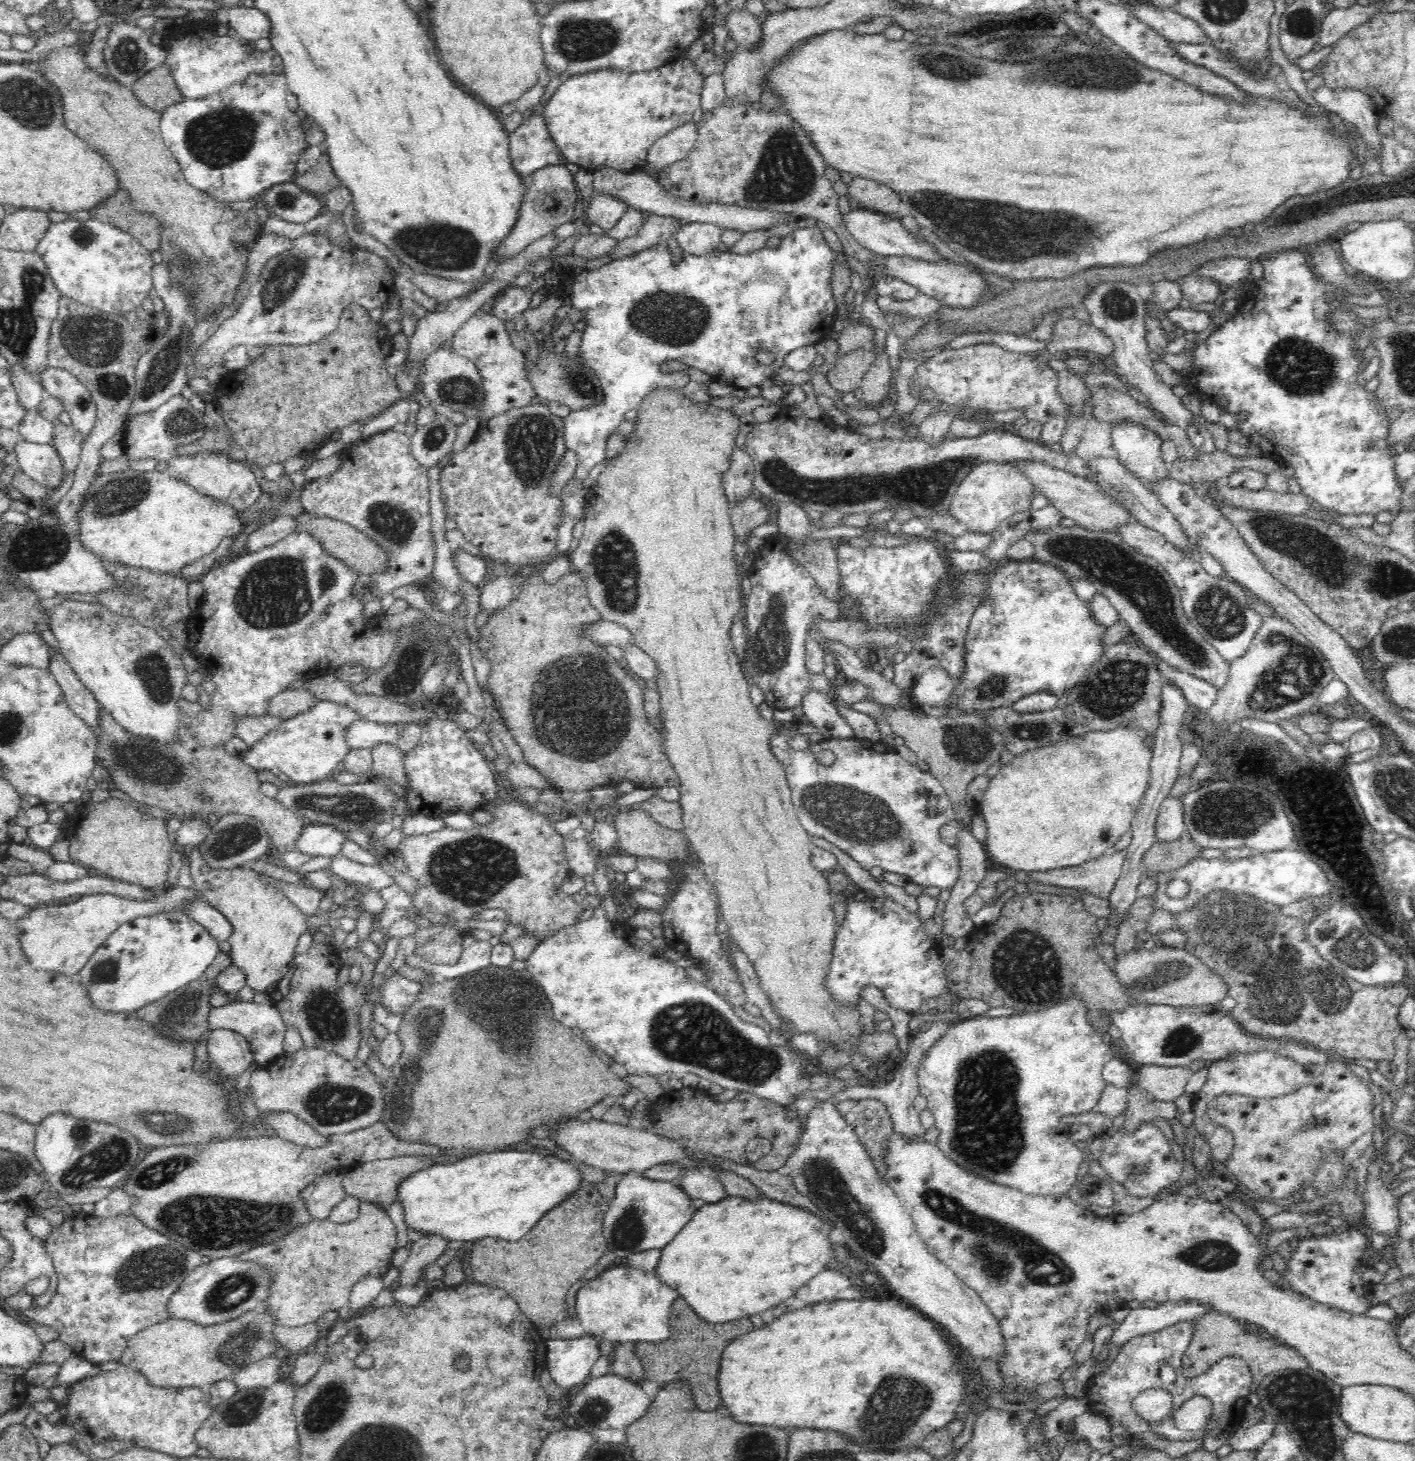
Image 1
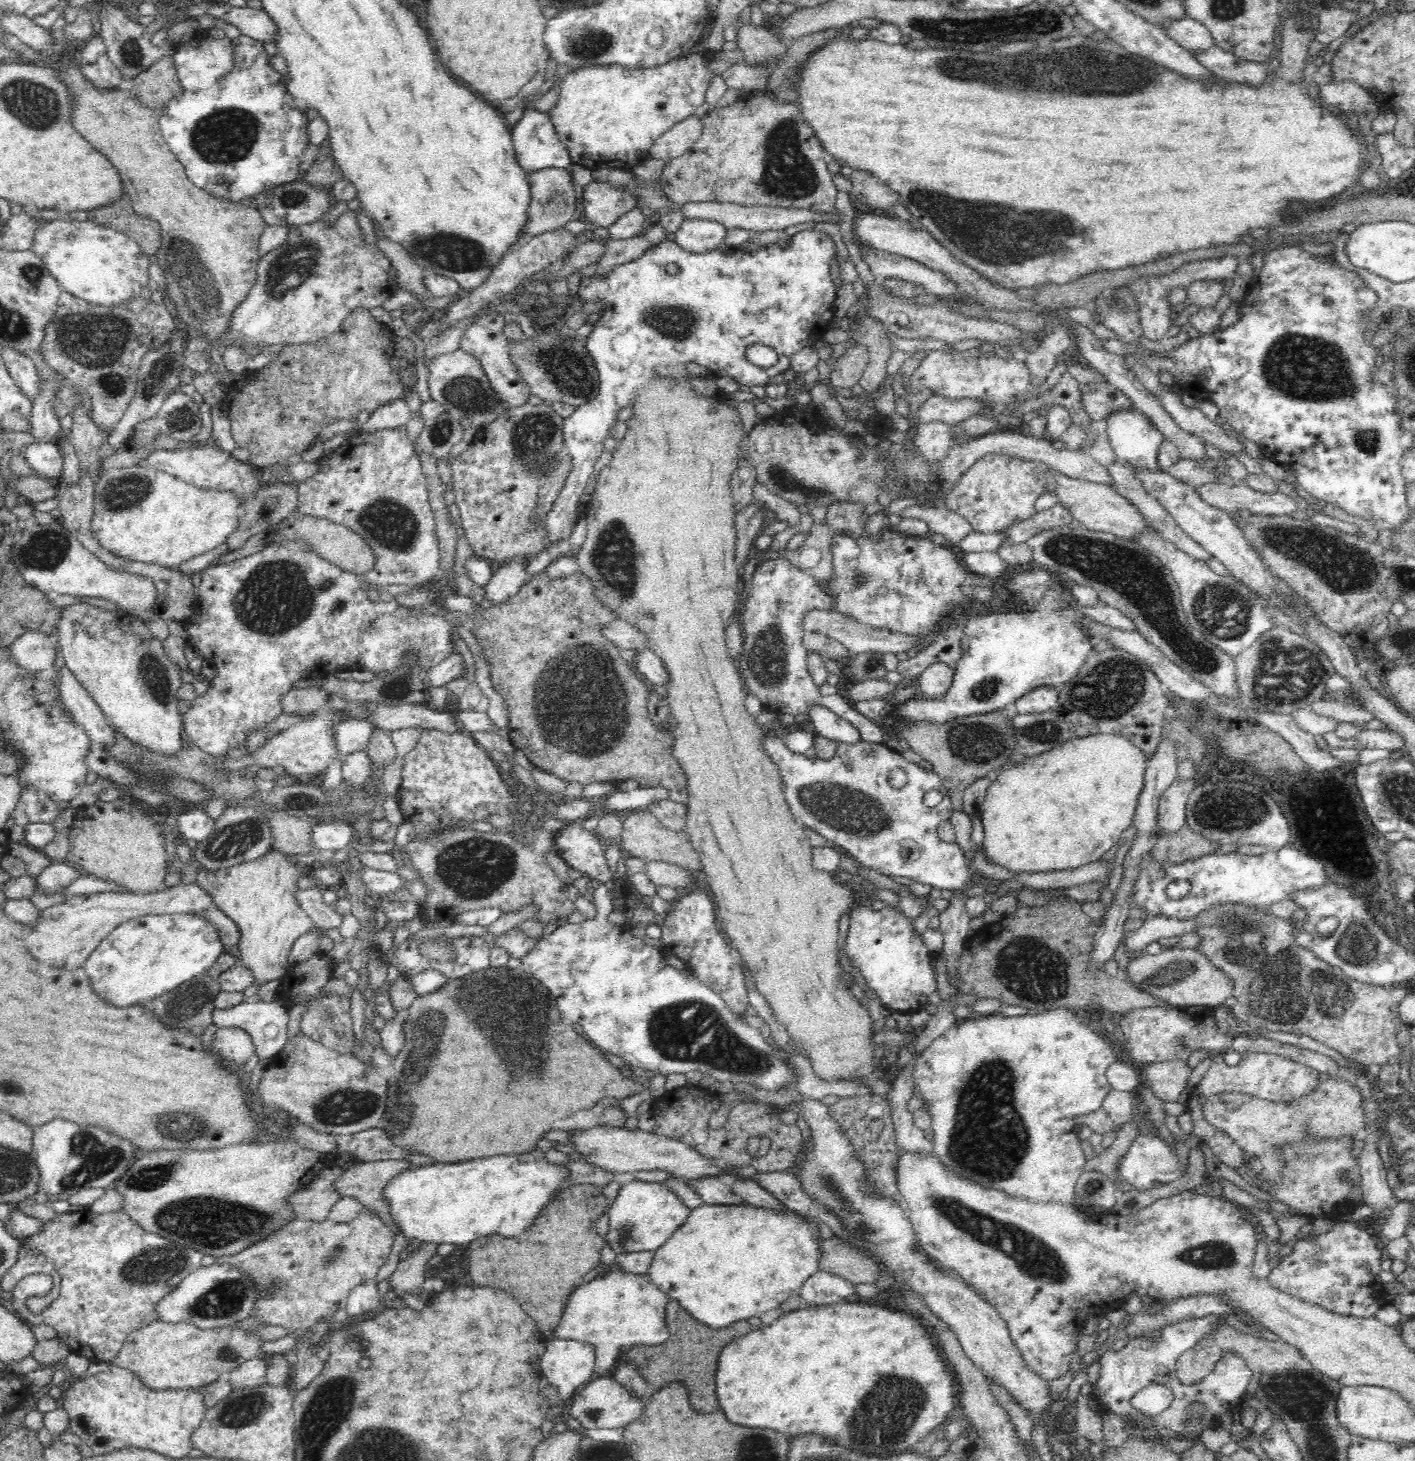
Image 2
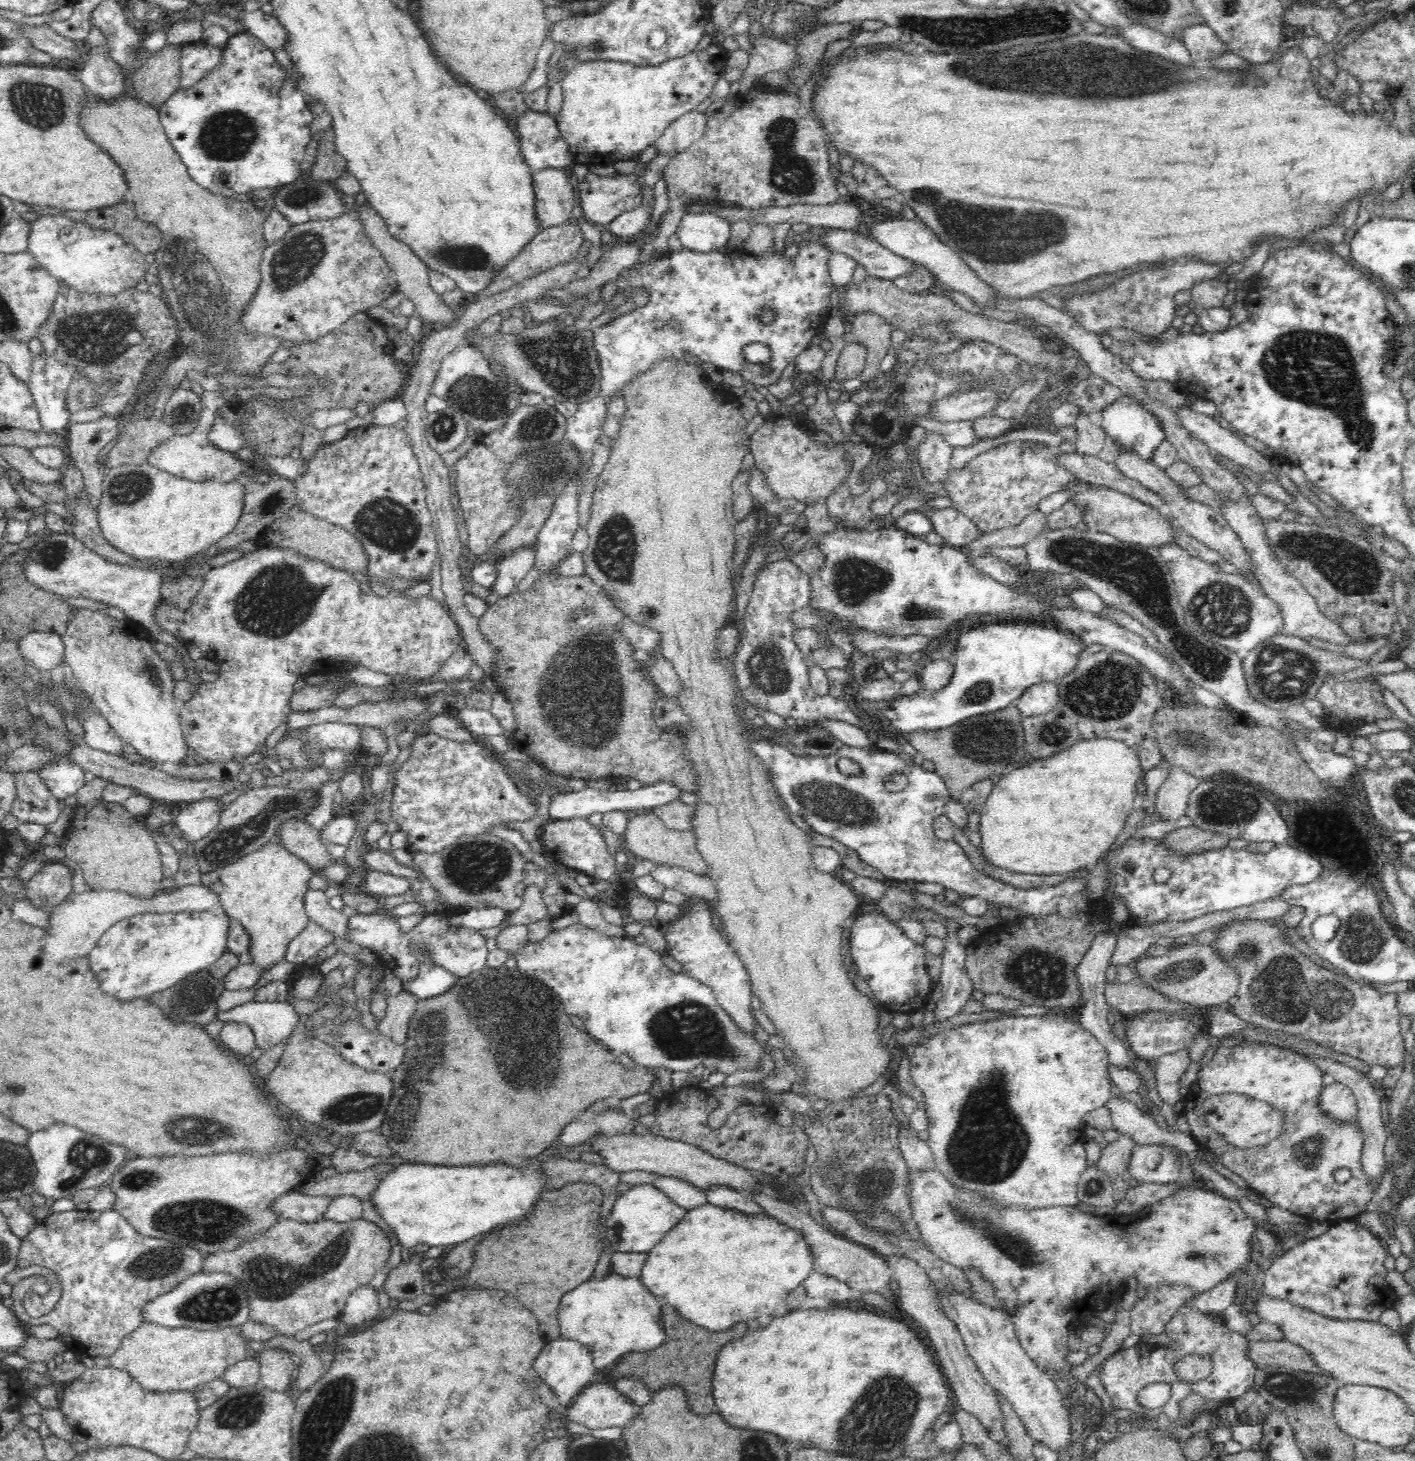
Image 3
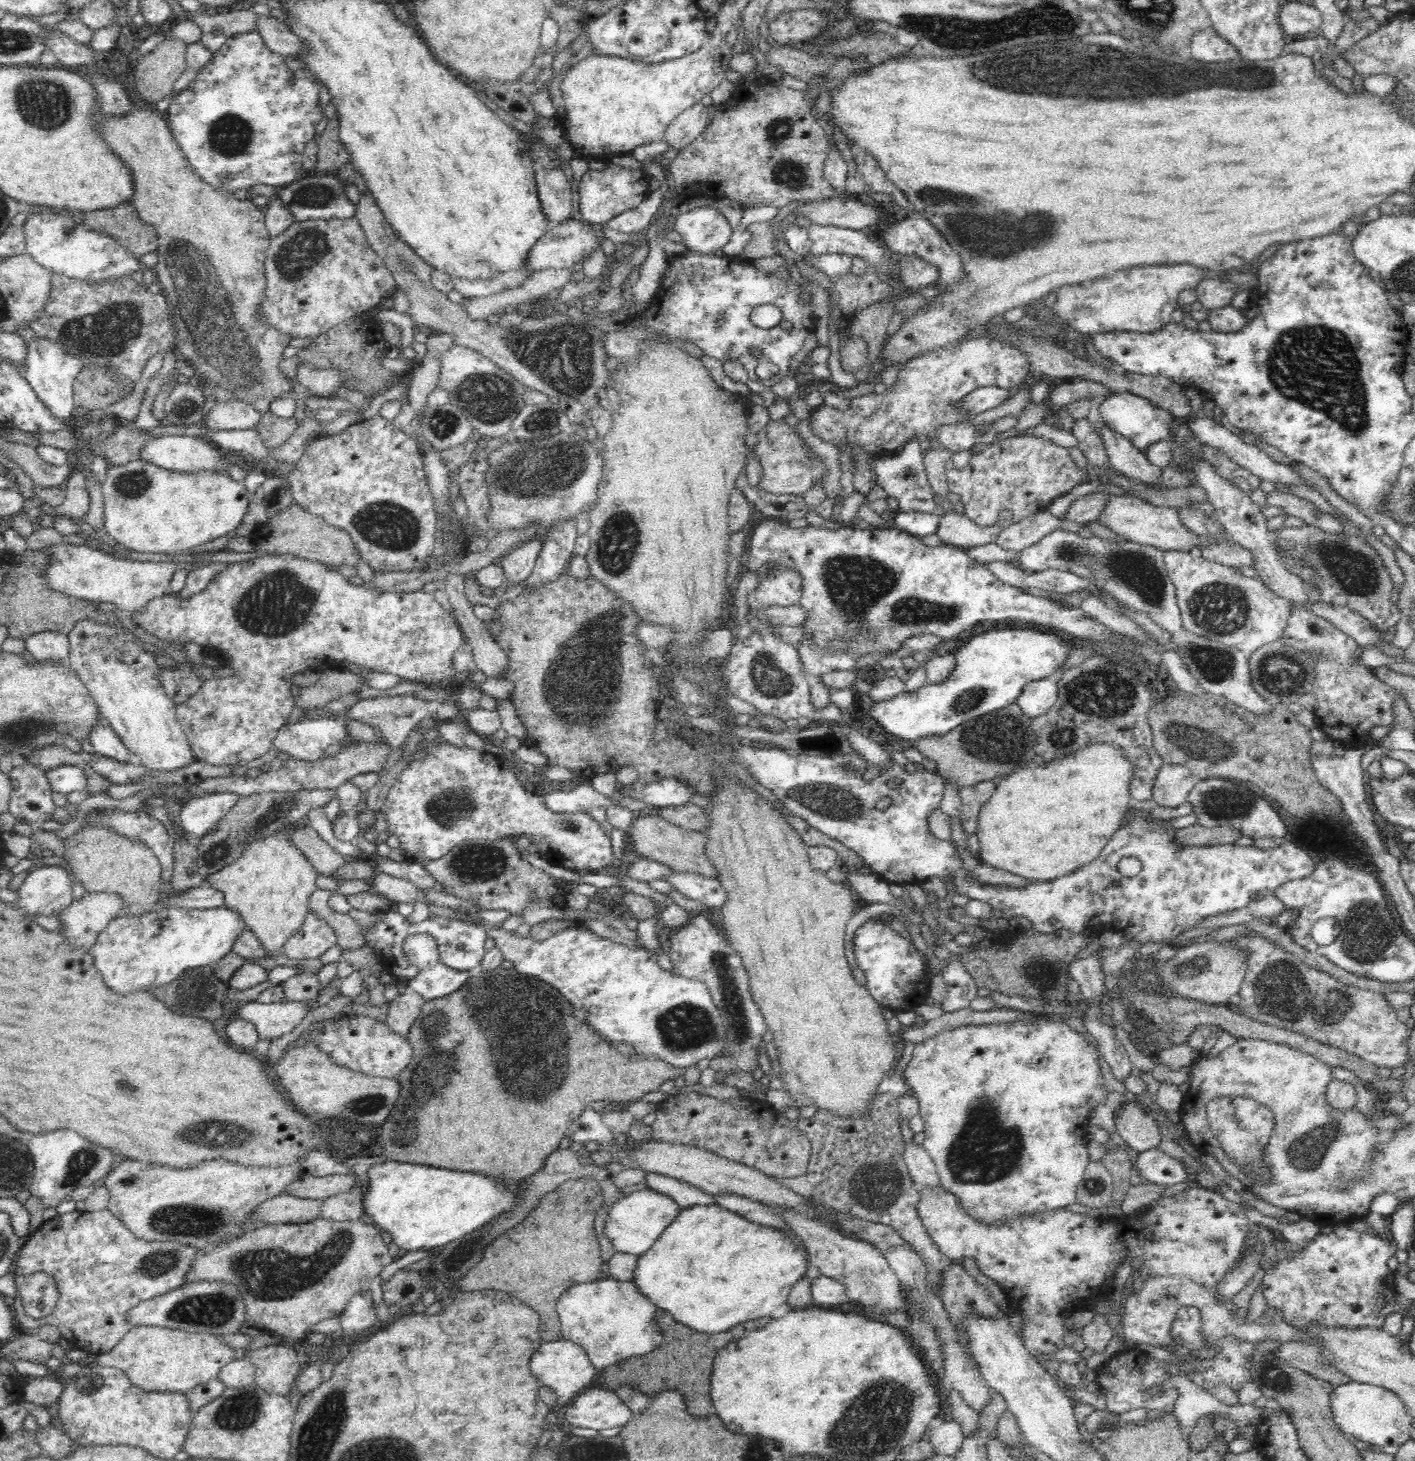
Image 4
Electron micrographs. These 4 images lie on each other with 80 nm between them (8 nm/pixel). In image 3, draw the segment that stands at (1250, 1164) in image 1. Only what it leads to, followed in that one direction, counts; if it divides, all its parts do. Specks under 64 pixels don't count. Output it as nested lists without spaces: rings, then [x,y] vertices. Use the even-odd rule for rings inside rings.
[[[1327,1081],[1320,1094],[1320,1105],[1328,1115],[1332,1115],[1340,1123],[1350,1119],[1356,1121],[1357,1098],[1351,1088],[1344,1083]],[[1222,1094],[1204,1101],[1204,1113],[1208,1124],[1231,1148],[1254,1151],[1268,1144],[1281,1129],[1281,1112],[1260,1099],[1240,1094]]]

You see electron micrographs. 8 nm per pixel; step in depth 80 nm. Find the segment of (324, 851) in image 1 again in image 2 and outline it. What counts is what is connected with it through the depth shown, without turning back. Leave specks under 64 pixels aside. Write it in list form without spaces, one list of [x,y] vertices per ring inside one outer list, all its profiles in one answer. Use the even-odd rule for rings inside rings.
[[[343,820],[314,821],[312,839],[319,850],[340,850],[352,840],[352,824]]]

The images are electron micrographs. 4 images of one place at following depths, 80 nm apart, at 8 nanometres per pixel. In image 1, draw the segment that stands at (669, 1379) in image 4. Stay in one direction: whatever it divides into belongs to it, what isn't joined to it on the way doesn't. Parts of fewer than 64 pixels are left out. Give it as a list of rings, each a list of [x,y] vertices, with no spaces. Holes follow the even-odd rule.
[[[680,1297],[669,1308],[671,1335],[662,1343],[635,1343],[633,1353],[643,1365],[648,1380],[666,1384],[669,1379],[684,1381],[692,1392],[692,1401],[698,1410],[716,1410],[722,1400],[718,1387],[718,1372],[724,1348],[736,1340],[736,1336],[744,1336],[744,1332],[752,1332],[752,1324],[748,1320],[735,1320],[736,1324],[728,1324],[728,1328],[708,1328],[708,1324]]]

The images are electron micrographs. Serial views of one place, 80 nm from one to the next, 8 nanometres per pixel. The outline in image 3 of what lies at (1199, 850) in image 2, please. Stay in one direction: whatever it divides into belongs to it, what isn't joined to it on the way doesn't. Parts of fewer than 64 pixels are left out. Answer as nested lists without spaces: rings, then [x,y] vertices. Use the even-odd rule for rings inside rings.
[[[1197,826],[1180,827],[1170,831],[1164,843],[1170,845],[1176,853],[1196,853],[1204,849],[1219,849],[1231,842],[1228,835],[1202,830]]]

